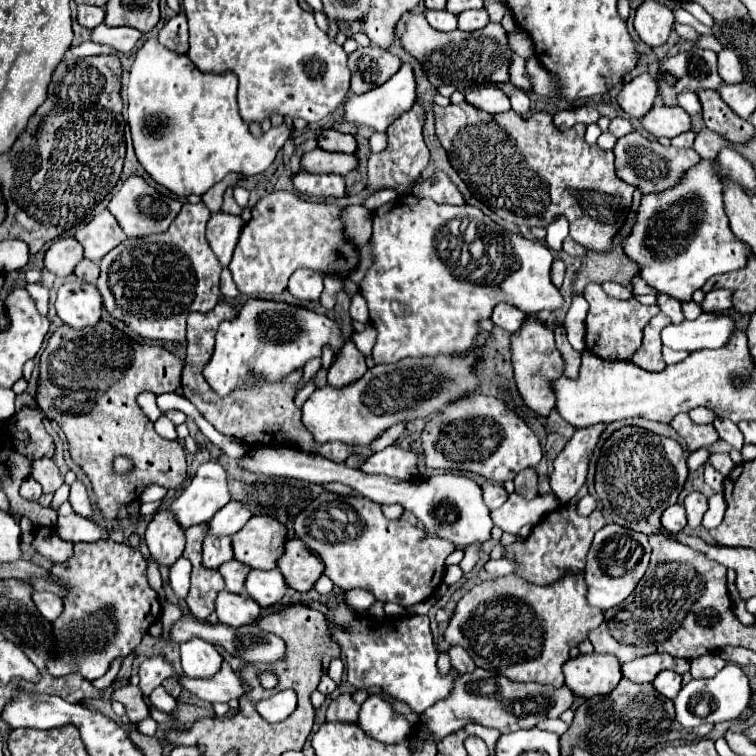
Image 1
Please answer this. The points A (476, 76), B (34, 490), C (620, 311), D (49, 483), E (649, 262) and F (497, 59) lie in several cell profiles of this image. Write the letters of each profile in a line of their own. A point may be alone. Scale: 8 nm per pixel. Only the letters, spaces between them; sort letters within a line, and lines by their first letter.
A F
B
C
D
E

